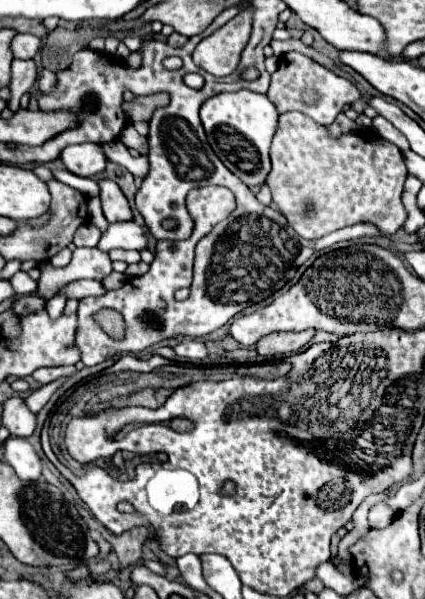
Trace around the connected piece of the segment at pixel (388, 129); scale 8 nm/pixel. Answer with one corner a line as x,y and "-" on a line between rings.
375,117
375,119
373,119
373,131
375,131
377,135
385,137
387,141
395,143
401,151
407,151
407,149
409,149
409,143
407,143
407,139
403,137
403,133
401,133
399,129
395,129
385,117

